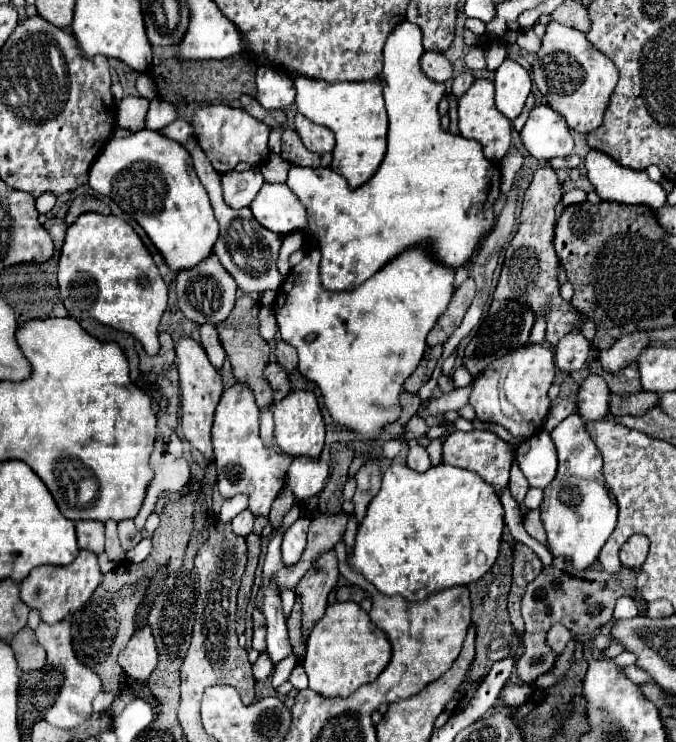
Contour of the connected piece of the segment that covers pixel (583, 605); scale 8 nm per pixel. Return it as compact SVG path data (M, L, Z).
M553 558L551 566L543 568L541 574L527 586L521 612L525 620L525 632L521 638L523 652L517 658L517 676L525 684L533 684L535 678L547 670L553 668L555 656L553 650L545 644L545 636L553 624L563 624L569 628L571 634L593 634L597 628L605 626L613 620L613 608L615 600L621 596L637 596L637 568L621 566L621 574L609 576L601 566L593 564L581 572L573 568L571 560L565 558Z

